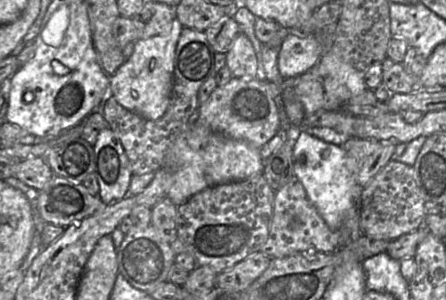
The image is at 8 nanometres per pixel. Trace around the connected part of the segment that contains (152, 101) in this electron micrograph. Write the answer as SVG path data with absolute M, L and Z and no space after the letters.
M175 17L167 33L134 42L132 55L110 78L110 94L121 106L148 120L157 120L165 114L170 103L175 51L182 29L183 25Z

